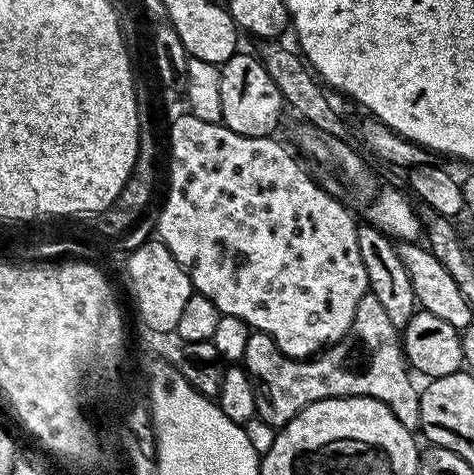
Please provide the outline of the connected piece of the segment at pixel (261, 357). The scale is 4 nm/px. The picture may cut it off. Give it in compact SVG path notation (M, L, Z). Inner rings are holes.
M366 294L359 302L359 310L345 337L337 344L330 344L316 358L296 360L285 356L270 336L250 331L243 367L249 379L259 385L257 416L273 430L284 428L307 406L336 396L375 398L387 405L405 428L421 427L421 394L418 385L413 385L402 337L391 318L387 318L379 298L371 294Z

